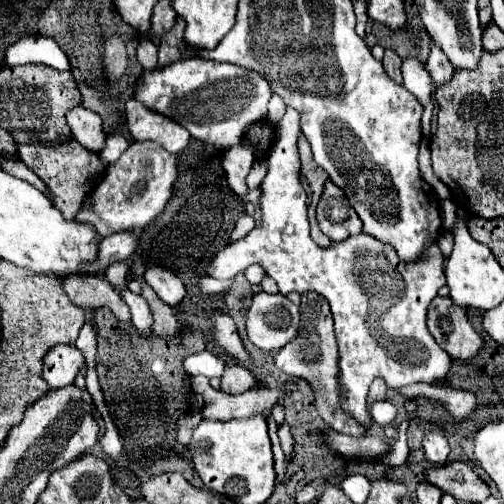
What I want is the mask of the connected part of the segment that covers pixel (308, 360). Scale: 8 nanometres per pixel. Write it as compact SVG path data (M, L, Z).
M302 293L302 305L300 305L300 329L294 341L286 343L276 355L274 363L278 369L282 369L286 375L292 375L296 379L308 381L308 385L314 389L316 397L316 409L320 419L324 419L334 431L362 437L366 429L360 423L354 423L350 413L342 411L342 393L338 383L338 341L334 333L334 319L330 313L330 307L326 299L322 299L318 293Z

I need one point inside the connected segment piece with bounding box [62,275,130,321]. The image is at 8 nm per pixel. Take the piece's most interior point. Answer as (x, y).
(88, 294)

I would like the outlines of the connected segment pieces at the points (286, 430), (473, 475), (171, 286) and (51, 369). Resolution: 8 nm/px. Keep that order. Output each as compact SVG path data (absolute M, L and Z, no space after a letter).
M284 421L284 423L279 427L278 436L281 442L281 446L286 456L291 459L295 456L294 453L294 438L292 437L290 427Z
M452 461L442 467L430 467L424 475L426 481L436 485L440 491L450 493L458 501L482 503L490 497L490 487L482 477L466 463Z
M150 267L144 273L144 279L156 291L156 295L168 305L178 305L186 295L184 283L164 267Z
M56 345L48 349L44 355L44 371L42 377L46 383L54 389L68 387L74 383L78 371L86 365L86 359L82 359L82 351L74 345Z

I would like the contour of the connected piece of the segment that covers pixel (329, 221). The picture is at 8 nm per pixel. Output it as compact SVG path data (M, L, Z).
M328 181L324 187L324 193L316 209L316 217L320 229L332 241L344 241L346 237L358 235L358 231L362 231L360 217L348 203L346 195L332 181Z

